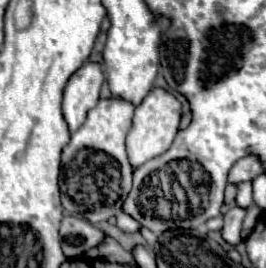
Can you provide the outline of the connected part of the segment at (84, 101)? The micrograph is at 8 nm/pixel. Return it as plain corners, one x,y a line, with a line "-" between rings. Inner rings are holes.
84,63
70,77
62,101
62,113
70,133
74,133
86,121
86,113
96,105
96,99
100,99
102,81
104,73
98,63

